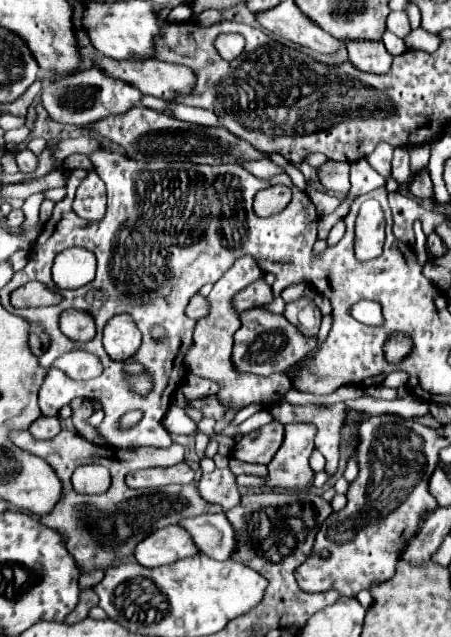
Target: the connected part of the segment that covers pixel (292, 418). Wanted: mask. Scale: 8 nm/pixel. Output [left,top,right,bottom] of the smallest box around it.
[267,399,345,477]

